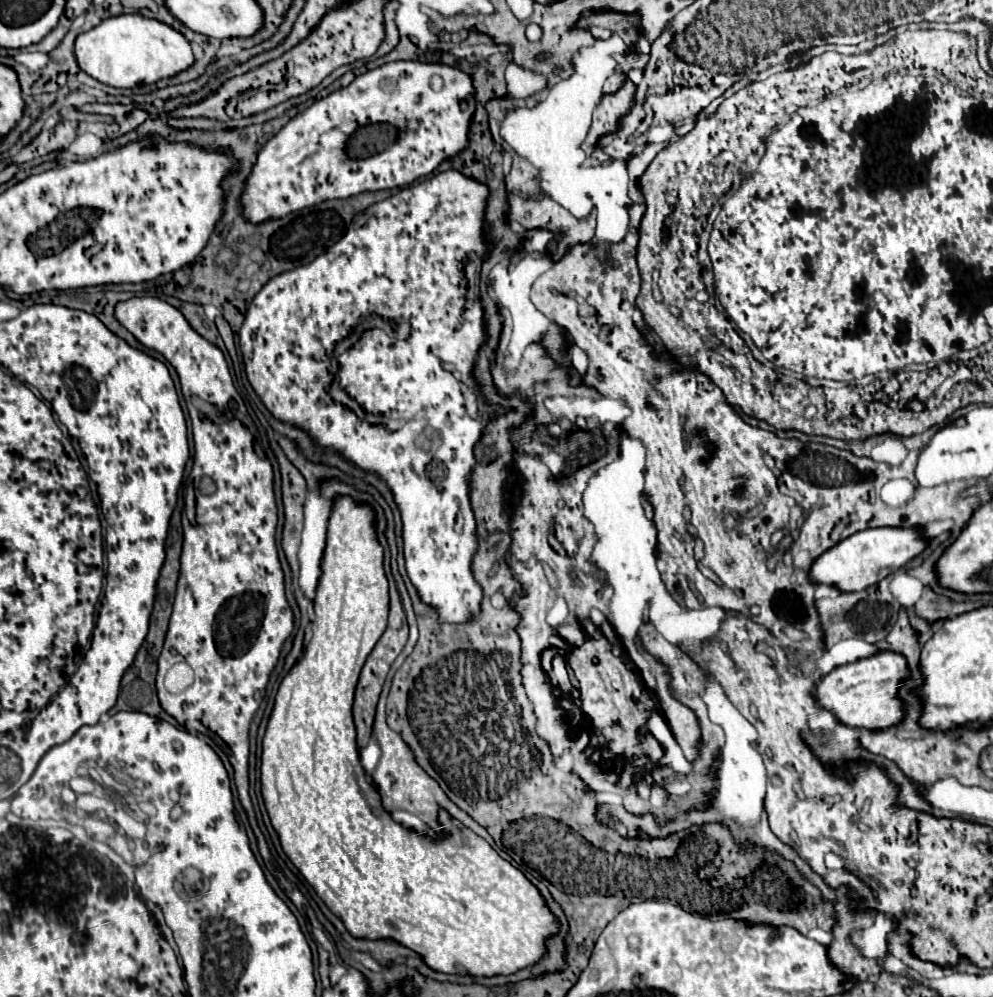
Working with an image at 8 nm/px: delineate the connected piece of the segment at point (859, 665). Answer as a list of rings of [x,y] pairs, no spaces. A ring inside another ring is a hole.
[[[879,651],[867,659],[859,659],[831,673],[823,675],[815,687],[815,703],[821,709],[831,711],[843,725],[859,729],[885,729],[897,725],[903,719],[903,705],[897,697],[899,681],[909,675],[903,655],[893,651]]]

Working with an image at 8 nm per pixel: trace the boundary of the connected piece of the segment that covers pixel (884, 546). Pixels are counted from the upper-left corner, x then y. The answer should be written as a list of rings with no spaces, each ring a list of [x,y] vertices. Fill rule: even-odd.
[[[879,527],[879,529],[865,529],[853,533],[851,537],[839,541],[835,547],[821,553],[811,569],[809,581],[817,585],[831,585],[843,593],[861,591],[873,583],[879,583],[887,575],[901,569],[907,561],[917,557],[925,549],[925,539],[921,539],[921,531],[911,529],[893,529],[893,527]]]

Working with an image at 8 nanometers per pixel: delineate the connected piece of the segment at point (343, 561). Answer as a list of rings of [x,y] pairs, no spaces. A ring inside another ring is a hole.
[[[339,497],[333,503],[329,525],[327,525],[327,547],[323,555],[323,575],[319,579],[317,595],[315,595],[315,619],[313,619],[313,637],[309,645],[305,647],[301,659],[295,663],[295,667],[289,671],[289,675],[283,679],[279,693],[275,697],[275,707],[267,725],[267,733],[263,739],[263,765],[261,765],[261,791],[267,805],[267,813],[271,817],[271,823],[275,831],[279,833],[283,851],[293,861],[293,865],[301,871],[301,875],[307,879],[307,883],[315,889],[315,893],[323,899],[323,903],[331,909],[333,915],[337,915],[347,931],[357,939],[391,939],[423,957],[423,961],[439,973],[447,975],[473,975],[473,977],[495,977],[495,975],[511,975],[519,969],[533,967],[537,961],[541,961],[547,953],[547,939],[559,933],[559,919],[551,913],[551,909],[545,903],[545,897],[539,893],[539,889],[509,861],[499,857],[499,853],[479,835],[473,835],[473,831],[465,831],[465,827],[457,827],[453,819],[445,819],[441,815],[441,823],[445,823],[447,835],[439,835],[439,839],[429,841],[421,837],[415,831],[409,831],[395,823],[391,815],[381,807],[381,797],[377,793],[377,787],[367,779],[361,761],[359,761],[359,749],[357,749],[357,735],[355,735],[355,723],[351,715],[353,707],[353,693],[355,685],[361,673],[361,667],[375,647],[377,639],[385,631],[387,613],[389,613],[389,591],[387,591],[387,577],[383,571],[383,549],[375,535],[375,515],[369,505],[357,505],[351,497]]]

